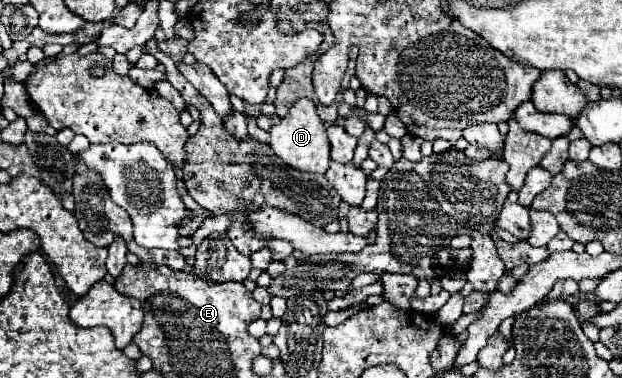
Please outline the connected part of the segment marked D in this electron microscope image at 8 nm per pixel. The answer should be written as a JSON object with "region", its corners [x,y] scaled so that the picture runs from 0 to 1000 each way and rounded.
{"region":[[[482,259],[469,275],[463,302],[453,312],[450,328],[444,328],[434,344],[434,392],[444,413],[450,413],[463,439],[482,450],[482,455],[508,455],[521,460],[531,434],[531,381],[524,365],[521,323],[514,317],[508,280],[502,265]]]}

